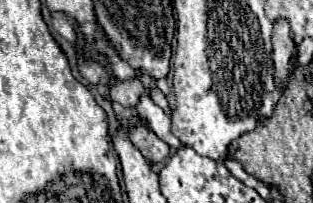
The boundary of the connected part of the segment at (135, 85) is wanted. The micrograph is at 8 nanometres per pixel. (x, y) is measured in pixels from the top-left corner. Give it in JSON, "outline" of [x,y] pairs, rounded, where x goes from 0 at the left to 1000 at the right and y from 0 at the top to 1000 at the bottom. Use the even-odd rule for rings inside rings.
{"outline":[[[419,384],[419,394],[387,394],[374,414],[355,424],[355,493],[412,532],[412,522],[438,522],[444,483],[463,463],[463,424],[450,404],[450,384]]]}

